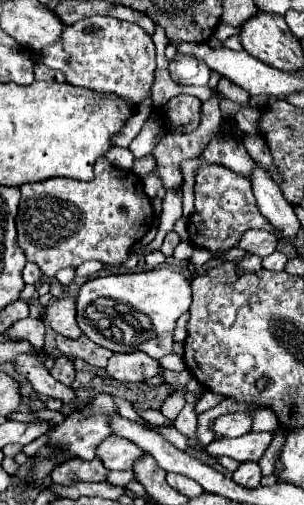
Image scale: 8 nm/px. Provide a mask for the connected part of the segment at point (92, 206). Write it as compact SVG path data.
M100 157L100 159L96 161L96 165L94 165L94 173L96 173L94 181L88 181L88 183L86 183L86 181L76 181L76 179L54 177L54 179L44 179L42 183L26 183L26 185L20 187L20 191L22 191L22 199L20 199L20 209L18 209L18 217L16 217L18 245L26 251L28 261L36 263L36 265L42 269L42 273L44 273L46 277L56 277L56 273L58 273L60 269L64 269L64 267L74 267L74 269L76 269L78 265L82 265L84 261L90 261L90 259L100 261L100 263L126 263L126 261L130 259L130 247L132 247L134 243L138 243L138 241L146 235L146 231L152 227L152 223L154 223L152 201L150 201L150 197L144 193L144 181L142 181L142 177L138 177L138 175L132 173L132 171L124 171L124 169L112 167L110 161L108 161L106 157Z

